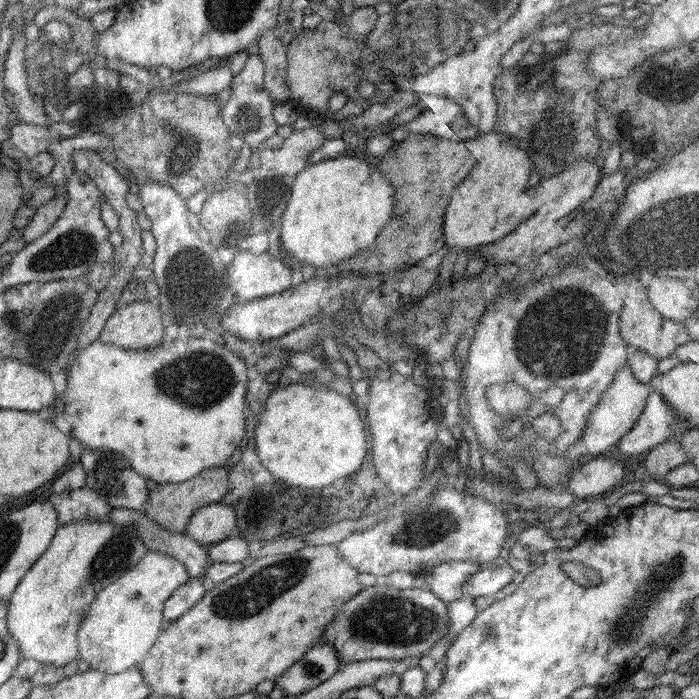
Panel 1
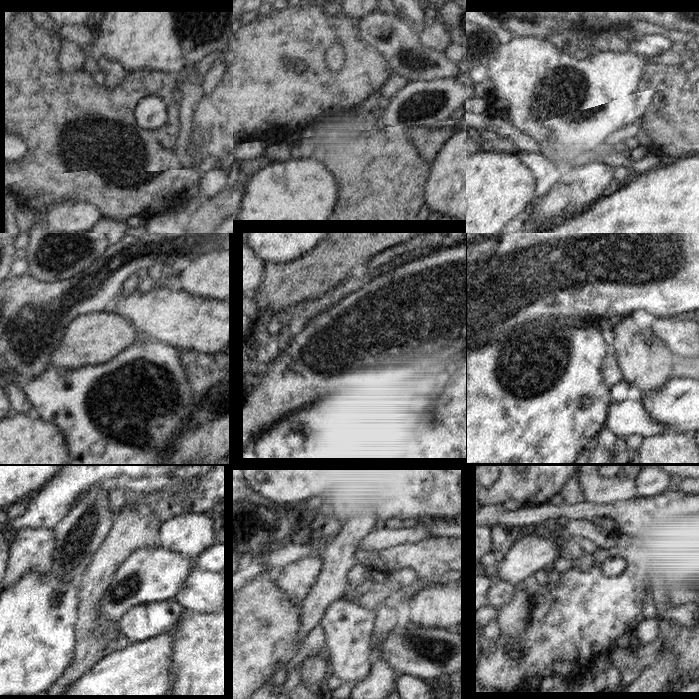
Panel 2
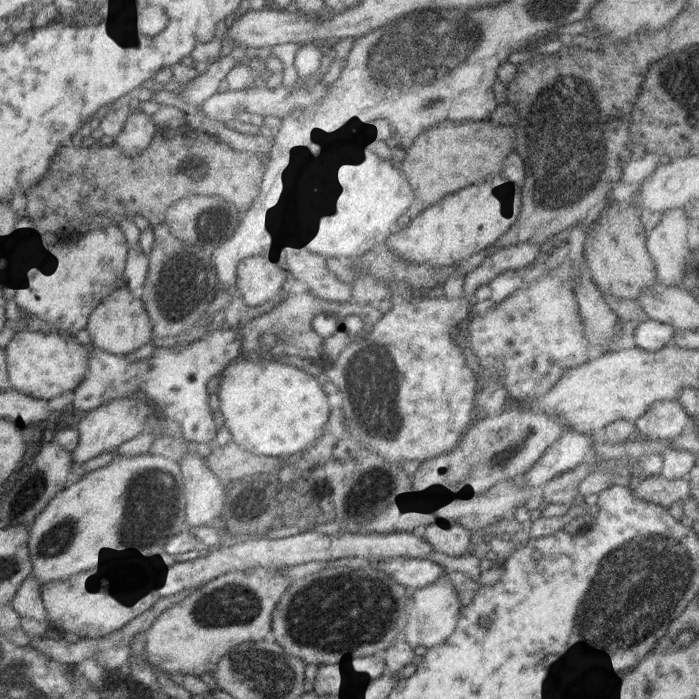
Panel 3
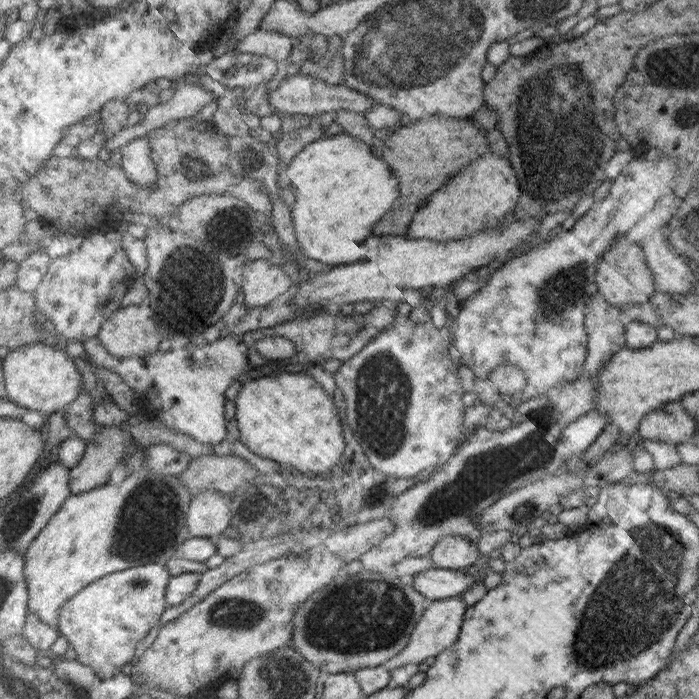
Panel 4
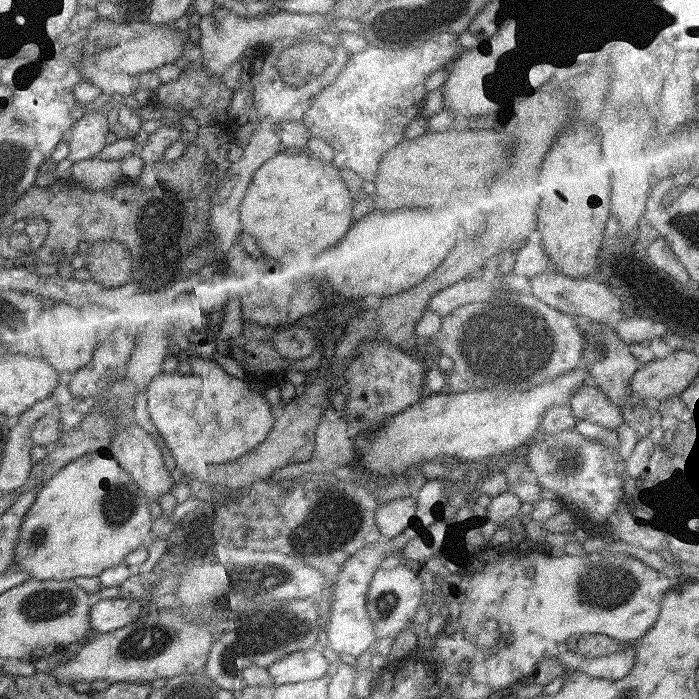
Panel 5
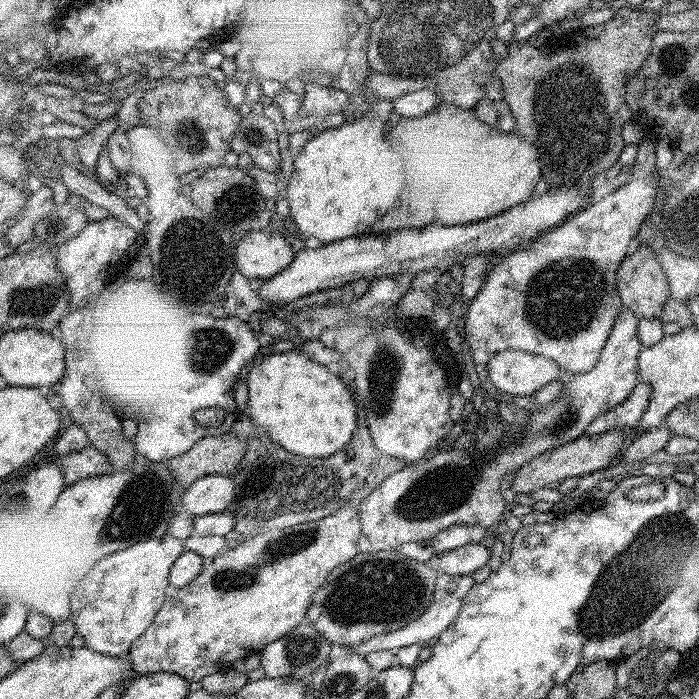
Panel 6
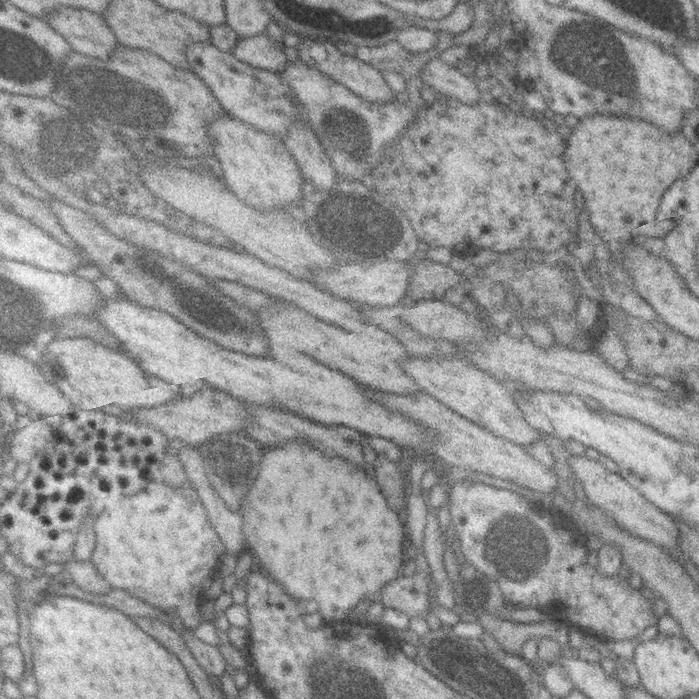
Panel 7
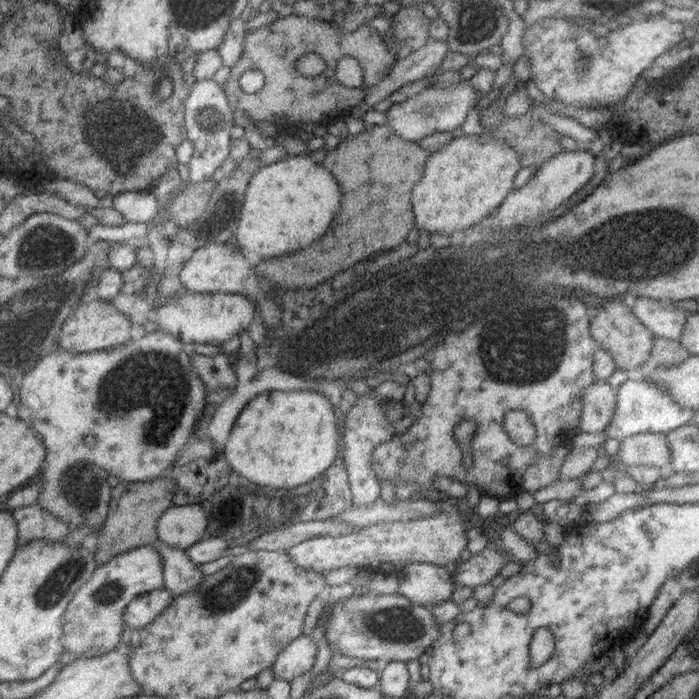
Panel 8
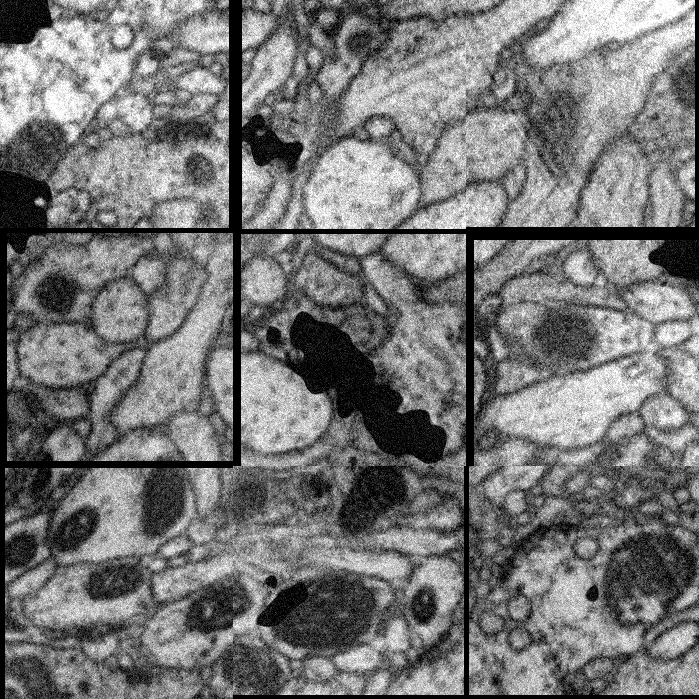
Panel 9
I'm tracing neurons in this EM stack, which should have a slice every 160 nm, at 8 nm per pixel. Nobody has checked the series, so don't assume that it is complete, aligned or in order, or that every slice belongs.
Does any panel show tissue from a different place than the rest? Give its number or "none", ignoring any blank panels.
7

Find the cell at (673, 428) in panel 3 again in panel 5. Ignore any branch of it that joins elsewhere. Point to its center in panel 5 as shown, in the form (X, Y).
(590, 404)

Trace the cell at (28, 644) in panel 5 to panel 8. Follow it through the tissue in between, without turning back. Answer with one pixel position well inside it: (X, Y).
(94, 626)

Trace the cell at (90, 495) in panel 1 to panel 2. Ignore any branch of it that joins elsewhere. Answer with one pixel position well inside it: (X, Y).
(33, 550)

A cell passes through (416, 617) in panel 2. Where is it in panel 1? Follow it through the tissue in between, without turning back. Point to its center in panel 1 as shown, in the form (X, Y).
(446, 581)

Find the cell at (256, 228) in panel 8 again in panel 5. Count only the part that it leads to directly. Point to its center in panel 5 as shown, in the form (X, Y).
(296, 204)

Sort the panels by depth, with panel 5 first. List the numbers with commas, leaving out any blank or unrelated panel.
5, 9, 3, 4, 6, 1, 8, 2

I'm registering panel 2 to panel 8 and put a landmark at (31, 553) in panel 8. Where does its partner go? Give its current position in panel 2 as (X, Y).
(33, 559)

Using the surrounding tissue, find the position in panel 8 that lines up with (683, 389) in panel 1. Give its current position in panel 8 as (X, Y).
(648, 381)

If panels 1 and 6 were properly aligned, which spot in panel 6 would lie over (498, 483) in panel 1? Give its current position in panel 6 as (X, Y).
(498, 457)

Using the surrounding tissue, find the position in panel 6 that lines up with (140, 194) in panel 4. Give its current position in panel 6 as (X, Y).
(143, 169)

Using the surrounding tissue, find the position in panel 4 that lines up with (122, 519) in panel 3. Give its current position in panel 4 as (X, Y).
(128, 526)

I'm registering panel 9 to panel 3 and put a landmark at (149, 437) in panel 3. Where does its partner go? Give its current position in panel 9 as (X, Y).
(155, 431)

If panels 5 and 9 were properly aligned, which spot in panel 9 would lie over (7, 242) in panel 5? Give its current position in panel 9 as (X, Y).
(58, 208)

